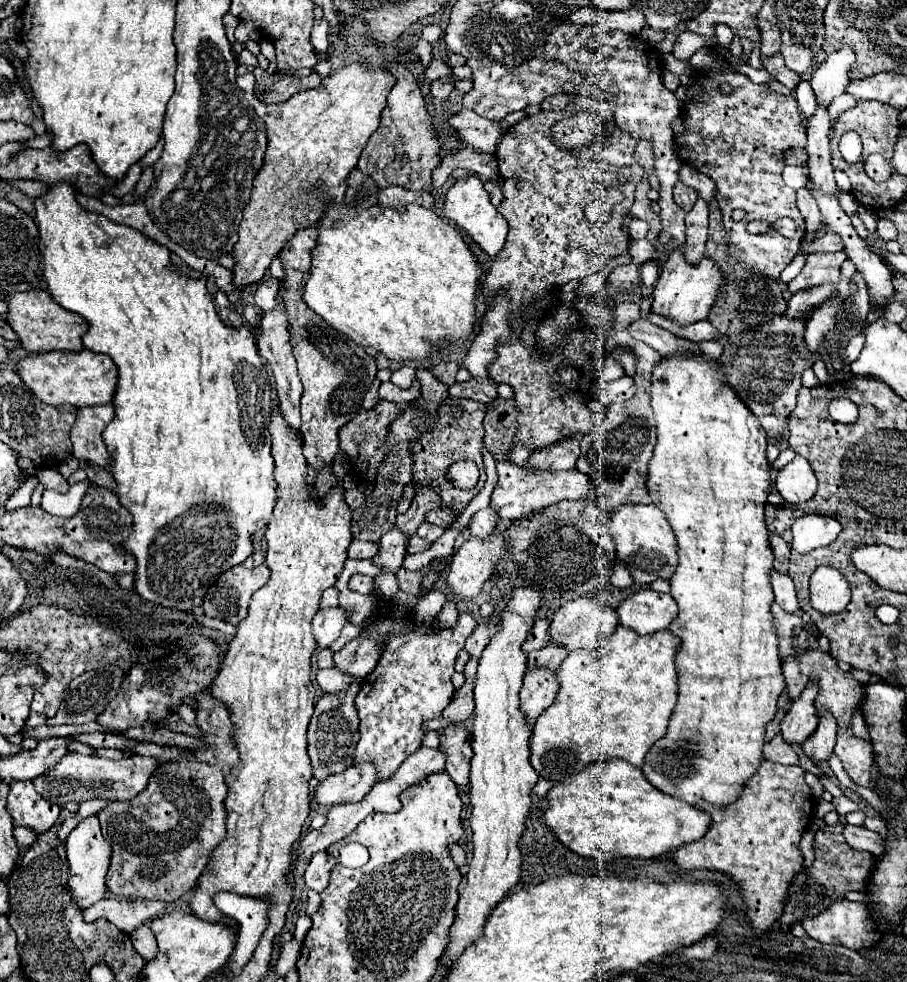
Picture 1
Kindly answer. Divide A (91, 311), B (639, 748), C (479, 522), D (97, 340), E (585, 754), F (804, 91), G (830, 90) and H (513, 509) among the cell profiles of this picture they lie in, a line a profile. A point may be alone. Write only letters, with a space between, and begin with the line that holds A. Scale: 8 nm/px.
A D
B E
C
F
G
H

